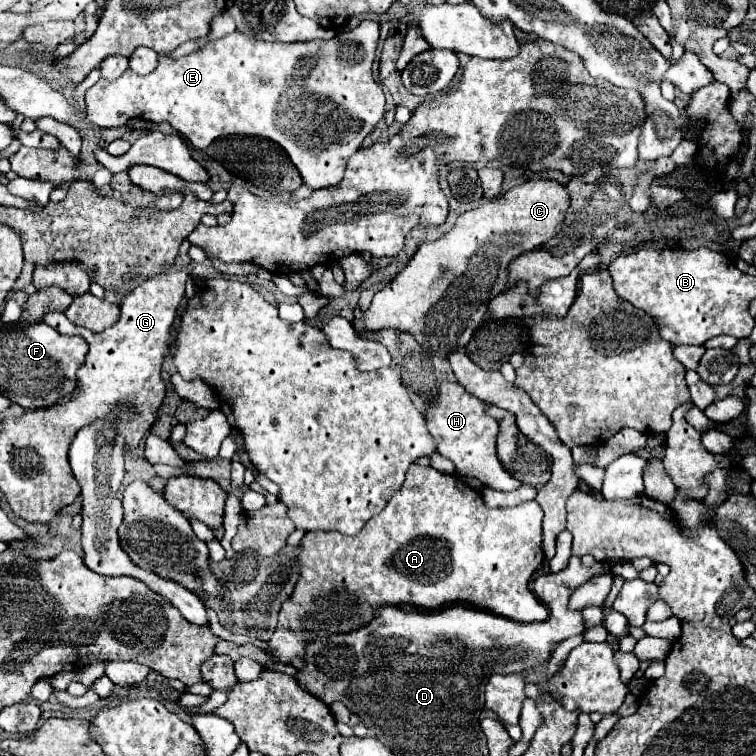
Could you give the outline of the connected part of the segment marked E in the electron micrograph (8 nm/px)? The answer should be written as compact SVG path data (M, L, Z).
M361 21L361 25L357 25L349 33L341 33L341 35L329 39L329 41L317 39L317 41L309 41L309 43L267 43L267 41L261 41L257 37L247 37L239 31L233 31L231 35L227 35L219 41L211 41L203 49L189 53L189 55L185 55L177 61L169 59L169 55L159 55L159 59L161 59L159 67L149 75L137 75L131 69L127 69L117 81L109 83L109 81L99 79L85 93L85 97L87 97L87 121L91 125L97 125L97 127L119 127L119 125L125 125L127 119L145 119L145 121L151 121L151 123L167 121L175 131L185 135L195 149L205 149L205 147L211 145L211 141L215 141L217 137L225 137L225 135L259 135L259 137L265 137L265 139L279 143L287 151L293 165L299 169L305 185L309 185L311 189L333 187L333 185L343 181L345 165L347 165L349 157L361 147L361 141L375 129L379 119L385 115L385 95L371 75L377 41L379 41L379 23L377 21Z

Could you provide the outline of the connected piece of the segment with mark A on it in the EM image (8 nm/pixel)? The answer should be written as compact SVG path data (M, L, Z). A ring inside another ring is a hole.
M411 465L403 487L393 493L385 509L357 535L305 533L295 559L299 559L299 579L307 583L315 581L315 605L313 609L307 609L299 595L291 595L289 601L283 603L287 609L281 609L283 619L269 639L271 655L281 663L303 657L303 647L313 637L357 629L371 621L375 609L381 605L411 603L419 609L437 609L449 603L467 601L521 623L545 621L549 611L529 591L529 579L545 559L541 547L541 521L543 513L537 501L525 501L509 509L489 509L481 501L481 493L473 491L459 477L439 473L433 467ZM447 553L451 557L451 571L447 571Z

